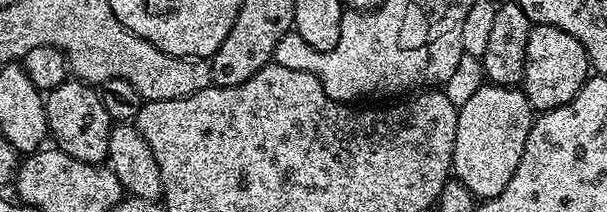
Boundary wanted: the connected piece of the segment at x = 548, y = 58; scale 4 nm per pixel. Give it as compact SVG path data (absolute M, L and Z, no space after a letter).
M553 25L532 26L527 46L527 60L521 90L527 96L532 112L552 111L568 103L583 88L589 78L589 64L585 49L577 37L569 37Z

